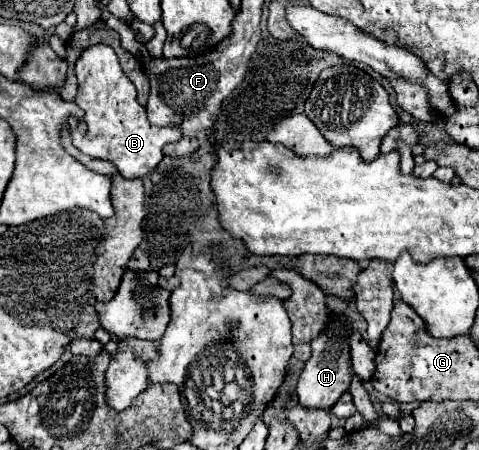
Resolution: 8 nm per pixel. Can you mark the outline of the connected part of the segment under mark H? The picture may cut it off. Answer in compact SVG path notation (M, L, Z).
M332 311L326 329L312 341L312 357L306 361L304 371L296 385L298 401L304 403L304 407L330 409L338 401L338 397L350 387L354 373L350 363L350 345L348 345L350 333L352 333L352 323Z

